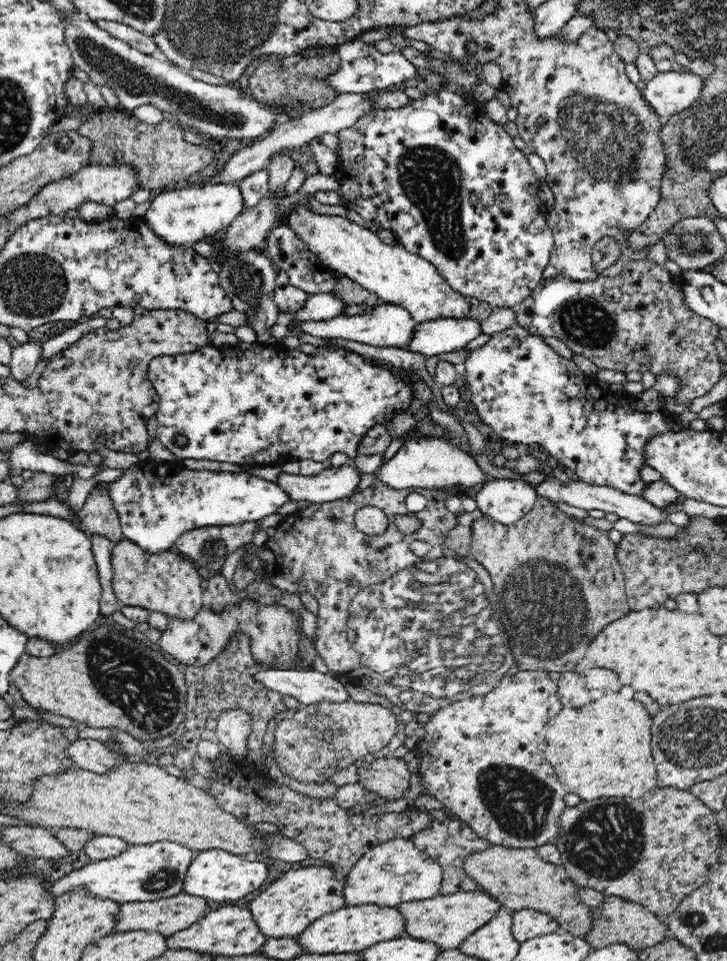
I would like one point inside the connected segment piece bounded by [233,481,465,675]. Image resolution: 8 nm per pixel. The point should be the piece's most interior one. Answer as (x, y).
(318, 549)

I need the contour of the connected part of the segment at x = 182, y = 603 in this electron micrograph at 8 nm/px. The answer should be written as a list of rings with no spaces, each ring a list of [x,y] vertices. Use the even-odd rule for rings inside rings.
[[[122,539],[113,545],[111,554],[114,569],[113,591],[120,605],[142,607],[149,611],[162,612],[167,617],[179,620],[194,620],[201,611],[205,586],[200,580],[202,571],[194,563],[174,549],[161,553],[148,553],[136,543]]]

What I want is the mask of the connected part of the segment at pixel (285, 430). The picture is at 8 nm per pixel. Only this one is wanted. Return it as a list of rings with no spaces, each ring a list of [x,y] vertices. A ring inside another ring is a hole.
[[[277,340],[271,345],[254,343],[255,345],[252,345],[252,348],[241,348],[238,344],[220,347],[207,345],[196,350],[196,352],[160,355],[150,360],[147,373],[159,396],[159,407],[155,414],[159,425],[158,436],[160,442],[168,450],[174,452],[178,461],[185,458],[196,458],[196,460],[218,460],[218,462],[231,462],[232,464],[266,464],[276,466],[293,460],[306,460],[306,458],[316,462],[324,462],[334,452],[344,452],[351,461],[356,457],[356,448],[358,448],[362,436],[370,428],[380,425],[387,418],[386,414],[390,410],[406,410],[413,400],[410,387],[400,377],[396,377],[394,373],[384,368],[376,367],[374,363],[366,361],[362,355],[353,351],[347,351],[343,347],[339,349],[332,349],[332,347],[318,348],[315,354],[308,355],[300,351],[299,348],[295,350],[287,349]],[[178,437],[185,438],[185,443],[182,446],[177,444]]]

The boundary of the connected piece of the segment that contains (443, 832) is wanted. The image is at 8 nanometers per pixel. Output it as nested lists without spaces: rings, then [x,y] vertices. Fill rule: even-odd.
[[[433,817],[428,821],[430,826],[418,830],[416,834],[410,836],[412,843],[422,852],[432,857],[442,867],[442,882],[440,884],[440,895],[451,895],[455,892],[482,892],[487,893],[482,886],[472,880],[464,870],[464,859],[472,853],[482,852],[492,846],[489,840],[480,838],[474,829],[462,819],[445,819],[439,821]]]

